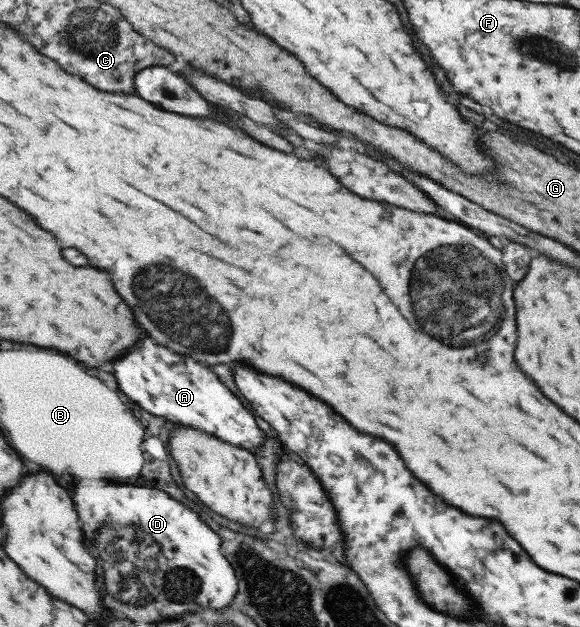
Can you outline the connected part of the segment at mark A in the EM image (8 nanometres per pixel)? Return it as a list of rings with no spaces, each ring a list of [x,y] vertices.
[[[141,337],[137,345],[123,357],[113,361],[119,387],[141,409],[181,426],[199,428],[219,436],[241,448],[255,451],[267,438],[257,425],[253,413],[211,369],[203,367],[193,357],[173,353],[169,346],[155,343],[151,337]]]

